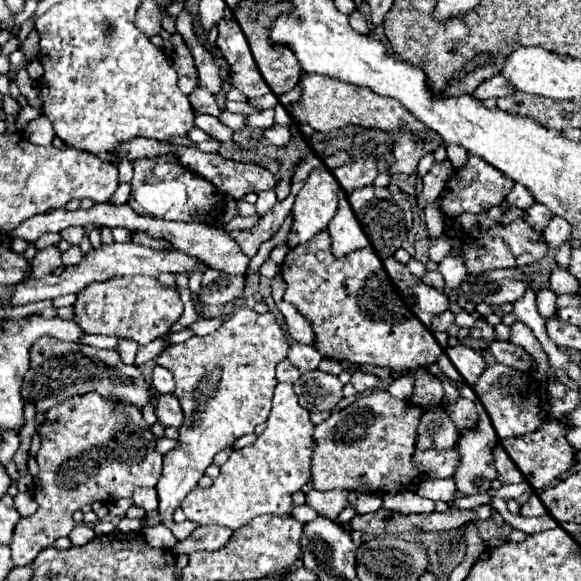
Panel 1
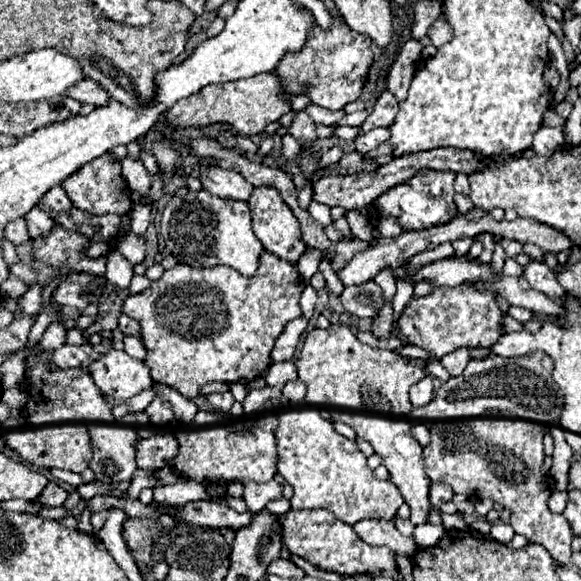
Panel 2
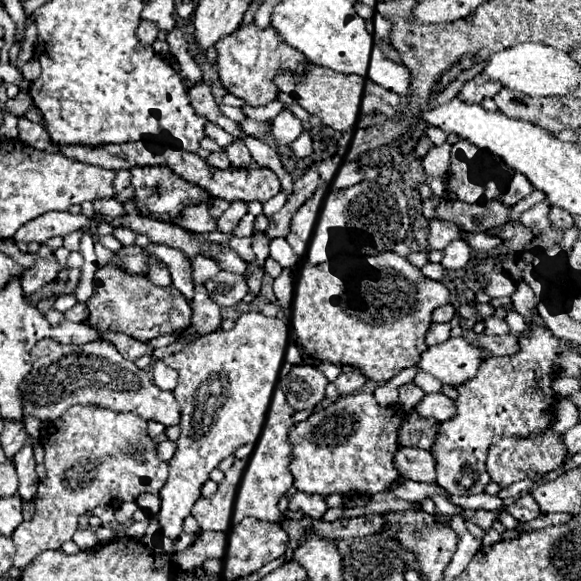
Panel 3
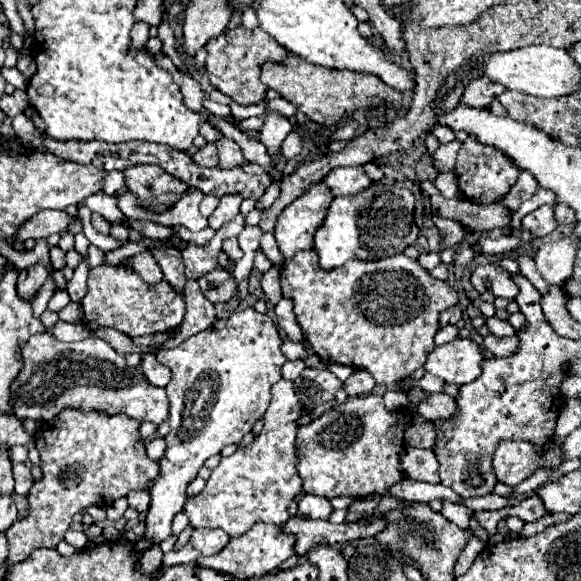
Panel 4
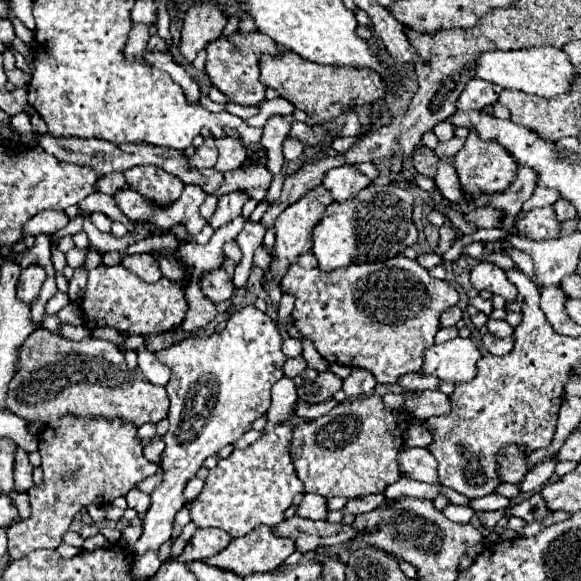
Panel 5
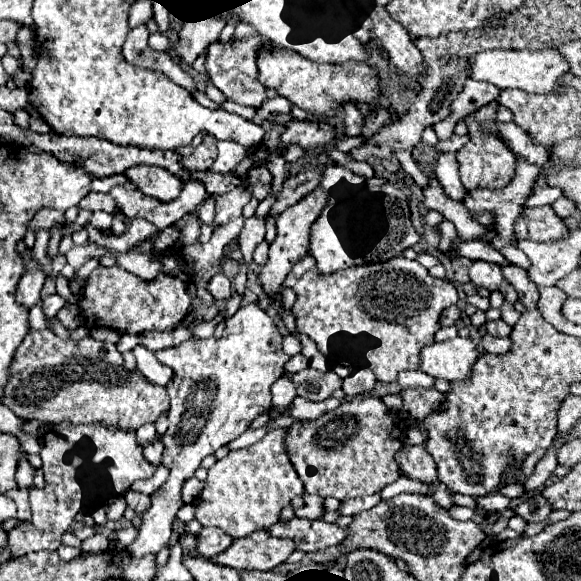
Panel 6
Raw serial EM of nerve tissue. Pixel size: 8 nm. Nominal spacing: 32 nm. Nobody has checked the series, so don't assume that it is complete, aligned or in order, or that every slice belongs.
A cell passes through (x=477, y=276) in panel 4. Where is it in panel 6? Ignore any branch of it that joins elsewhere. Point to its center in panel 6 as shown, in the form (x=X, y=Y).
(x=482, y=274)

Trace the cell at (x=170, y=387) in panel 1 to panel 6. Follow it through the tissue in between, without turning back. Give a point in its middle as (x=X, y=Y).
(x=154, y=373)

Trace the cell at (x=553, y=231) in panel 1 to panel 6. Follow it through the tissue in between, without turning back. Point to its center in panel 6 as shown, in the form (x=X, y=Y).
(x=564, y=207)

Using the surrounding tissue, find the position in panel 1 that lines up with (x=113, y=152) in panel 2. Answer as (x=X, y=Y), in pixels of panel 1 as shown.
(x=462, y=149)

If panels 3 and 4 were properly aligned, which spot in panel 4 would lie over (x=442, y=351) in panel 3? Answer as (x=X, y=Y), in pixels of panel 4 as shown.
(x=449, y=353)

